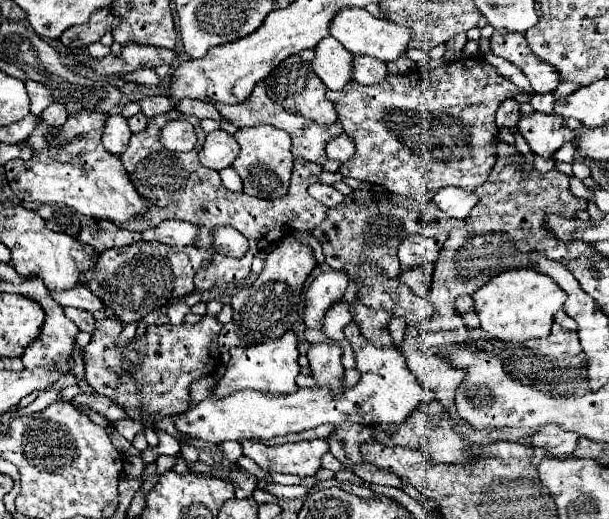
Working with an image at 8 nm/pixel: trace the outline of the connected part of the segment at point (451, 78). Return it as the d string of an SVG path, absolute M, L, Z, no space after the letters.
M480 56L458 58L432 70L416 68L398 76L388 74L372 86L350 82L342 90L328 90L326 100L334 104L338 122L346 134L352 134L356 144L354 156L342 164L340 172L356 180L380 184L394 194L416 198L418 202L434 200L434 194L446 186L474 190L486 182L496 162L498 126L494 114L504 100L516 98L520 92L524 90L502 78L498 70Z

